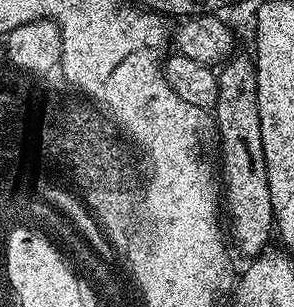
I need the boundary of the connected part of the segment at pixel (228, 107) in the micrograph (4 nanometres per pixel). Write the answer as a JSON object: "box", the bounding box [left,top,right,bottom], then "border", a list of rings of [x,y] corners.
{"box":[214,55,273,258],"border":[[[233,55],[218,69],[218,103],[214,110],[214,129],[220,132],[220,161],[224,164],[222,193],[226,198],[226,211],[232,215],[232,237],[245,253],[245,258],[260,256],[269,248],[268,232],[273,232],[270,207],[270,183],[266,179],[266,155],[262,151],[262,119],[258,119],[258,79],[251,56]]]}

